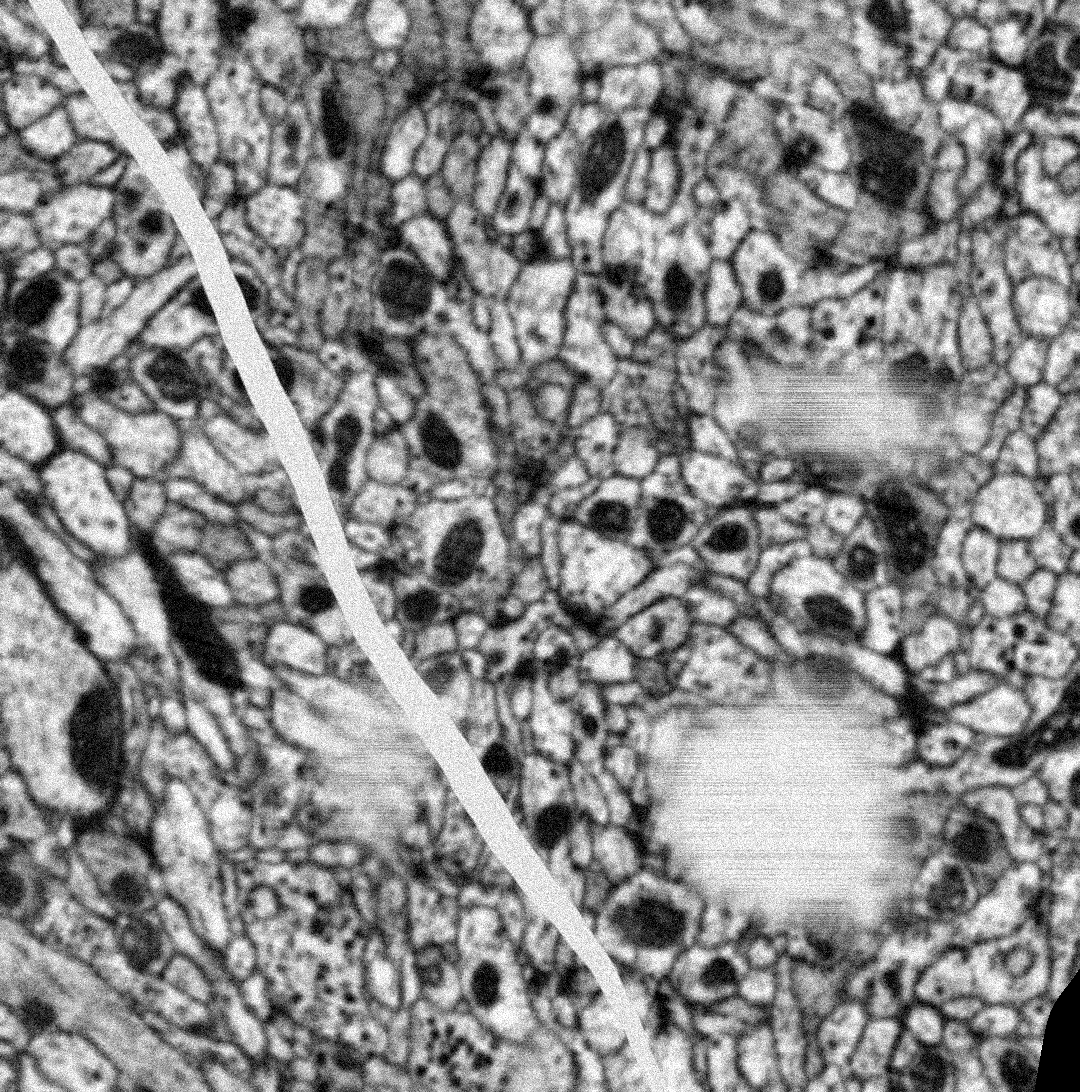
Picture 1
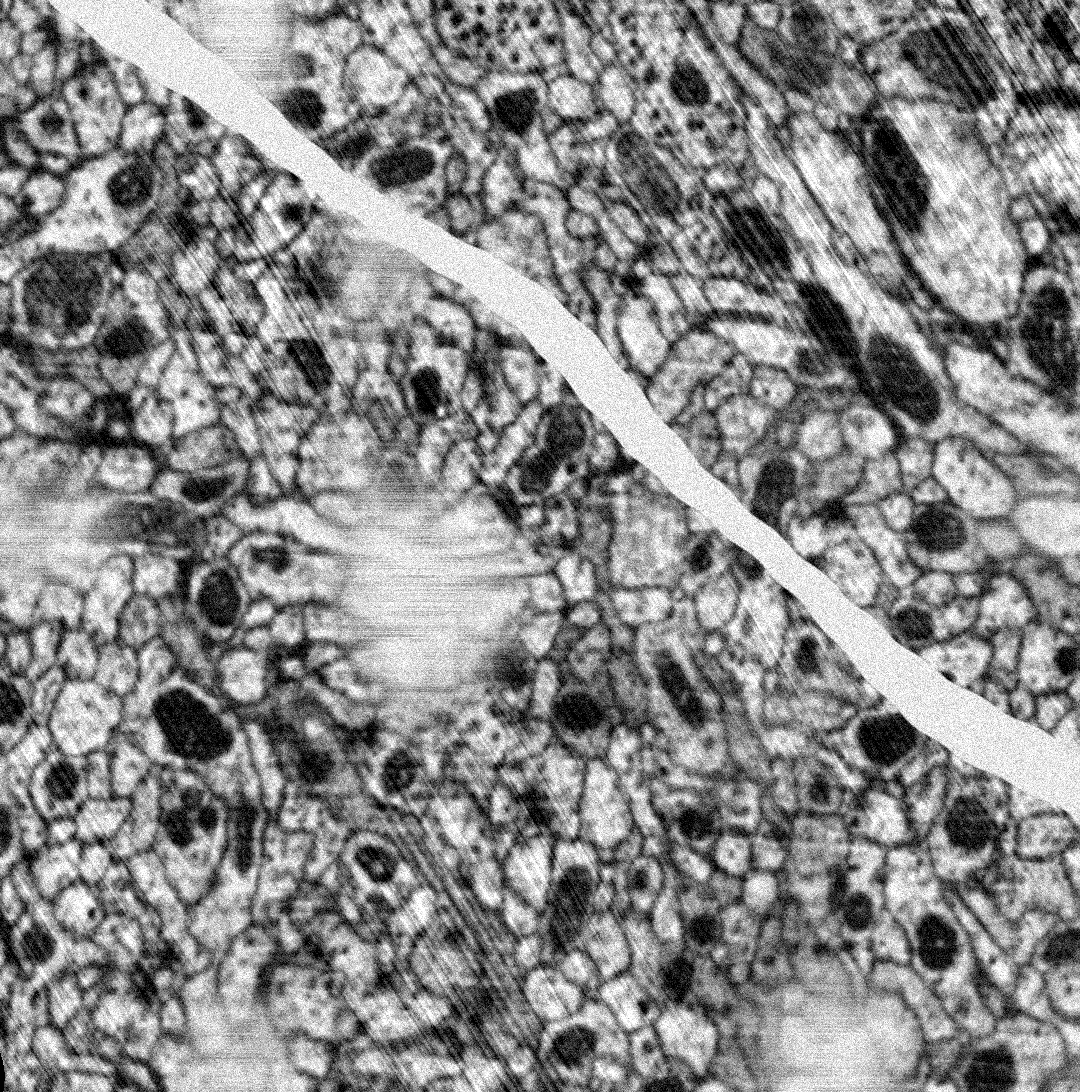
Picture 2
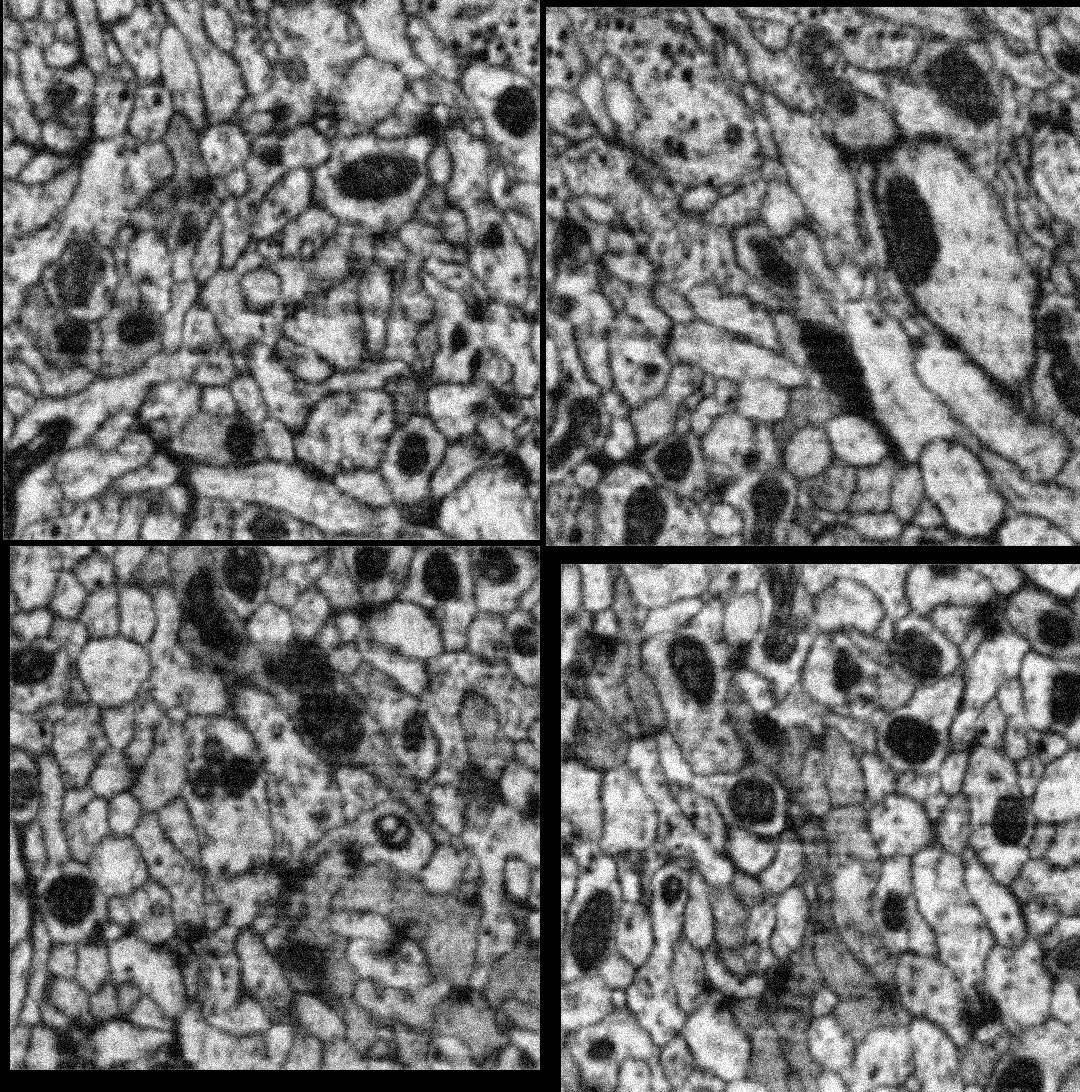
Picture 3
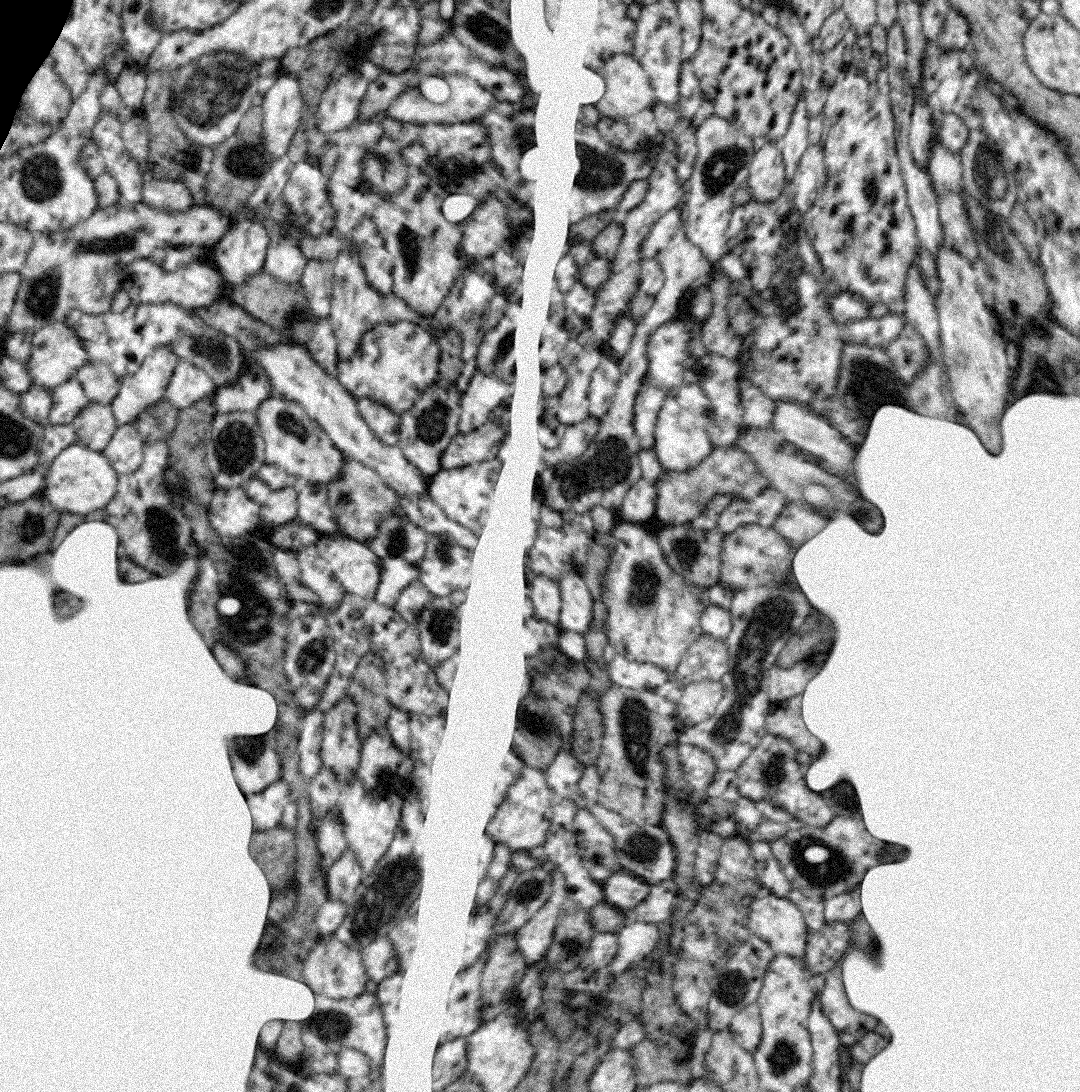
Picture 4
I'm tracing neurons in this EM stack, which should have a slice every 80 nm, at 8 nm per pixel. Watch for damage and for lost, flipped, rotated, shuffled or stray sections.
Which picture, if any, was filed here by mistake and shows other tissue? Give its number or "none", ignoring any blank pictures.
none

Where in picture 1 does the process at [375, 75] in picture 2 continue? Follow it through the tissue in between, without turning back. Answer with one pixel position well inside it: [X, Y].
[606, 1023]

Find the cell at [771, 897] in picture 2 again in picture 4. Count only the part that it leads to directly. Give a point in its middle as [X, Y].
[639, 937]

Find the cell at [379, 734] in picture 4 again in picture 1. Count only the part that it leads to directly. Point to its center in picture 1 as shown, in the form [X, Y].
[630, 308]

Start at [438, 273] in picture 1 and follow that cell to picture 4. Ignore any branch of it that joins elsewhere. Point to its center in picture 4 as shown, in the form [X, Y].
[624, 892]

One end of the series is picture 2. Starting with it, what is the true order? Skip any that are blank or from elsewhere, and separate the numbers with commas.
2, 4, 3, 1

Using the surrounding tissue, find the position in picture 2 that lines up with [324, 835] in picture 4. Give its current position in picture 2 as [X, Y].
[485, 900]

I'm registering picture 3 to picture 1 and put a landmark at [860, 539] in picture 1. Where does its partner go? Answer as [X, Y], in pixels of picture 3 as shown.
[249, 599]

